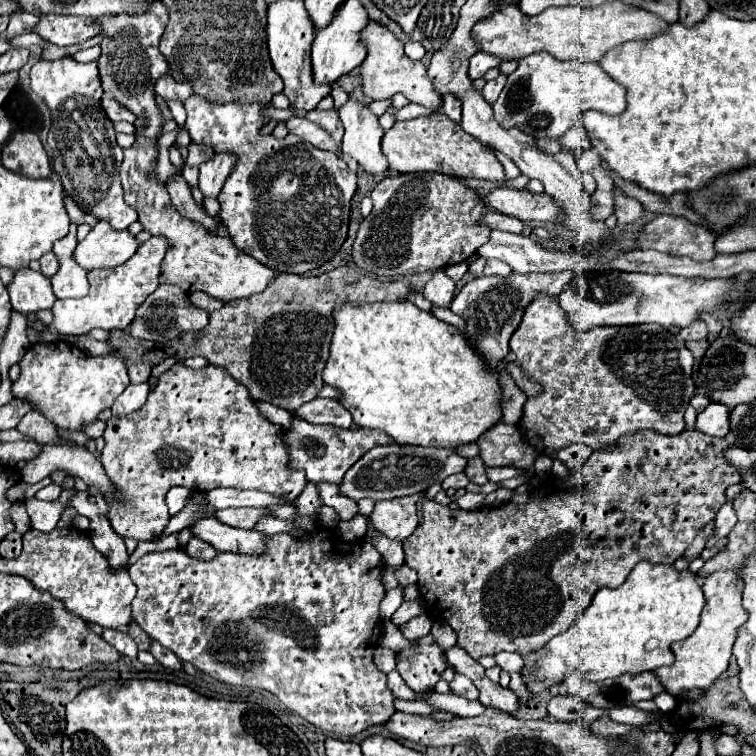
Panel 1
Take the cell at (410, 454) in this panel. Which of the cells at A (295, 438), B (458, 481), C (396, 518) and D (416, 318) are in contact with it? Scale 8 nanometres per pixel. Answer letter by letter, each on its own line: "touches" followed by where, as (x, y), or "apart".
A: touches (362, 456)
B: touches (451, 475)
C: touches (400, 496)
D: touches (423, 446)

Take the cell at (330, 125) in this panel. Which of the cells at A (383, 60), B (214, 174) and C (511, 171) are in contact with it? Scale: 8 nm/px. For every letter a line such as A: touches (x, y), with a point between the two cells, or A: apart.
A: apart
B: apart
C: apart

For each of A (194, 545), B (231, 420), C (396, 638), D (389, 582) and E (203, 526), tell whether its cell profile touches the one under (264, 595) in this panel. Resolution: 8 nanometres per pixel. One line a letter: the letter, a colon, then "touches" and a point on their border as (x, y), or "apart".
A: touches (198, 558)
B: touches (301, 491)
C: touches (380, 633)
D: touches (381, 579)
E: touches (244, 552)

